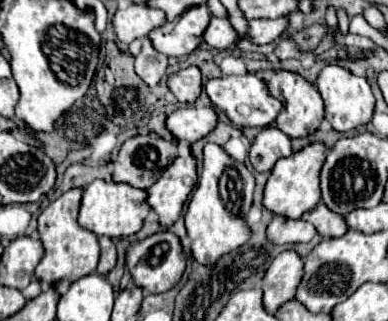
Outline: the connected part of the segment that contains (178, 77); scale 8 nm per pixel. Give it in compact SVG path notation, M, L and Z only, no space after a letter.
M197 67L181 69L167 77L167 87L181 103L193 103L201 95L201 73Z

